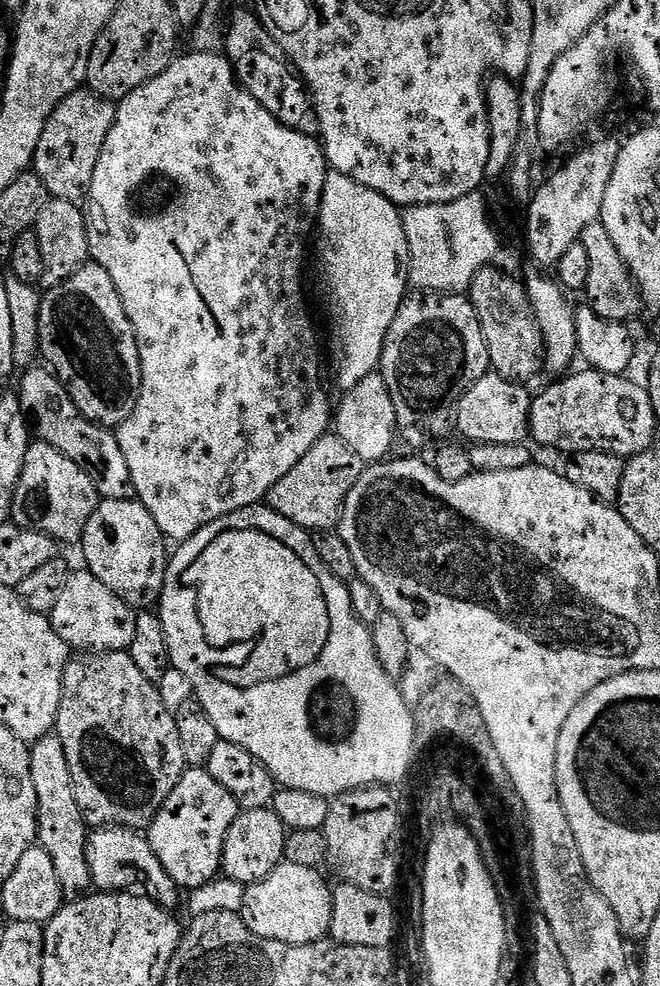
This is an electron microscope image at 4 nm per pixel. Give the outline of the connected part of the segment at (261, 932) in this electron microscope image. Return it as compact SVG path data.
M284 864L276 869L274 869L266 878L267 874L264 877L257 878L247 885L248 888L244 892L244 924L253 932L253 937L256 937L259 941L276 941L279 944L292 944L292 945L304 945L315 943L318 939L318 926L322 924L322 912L320 916L320 894L318 892L318 886L316 884L315 874L308 870L306 867L300 864Z

